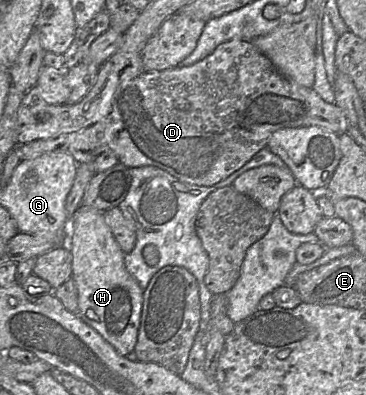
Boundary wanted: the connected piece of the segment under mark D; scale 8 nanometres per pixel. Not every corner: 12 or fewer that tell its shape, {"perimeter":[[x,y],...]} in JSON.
{"perimeter":[[251,41],[123,82],[22,160],[111,150],[213,186],[282,128],[347,119]]}

